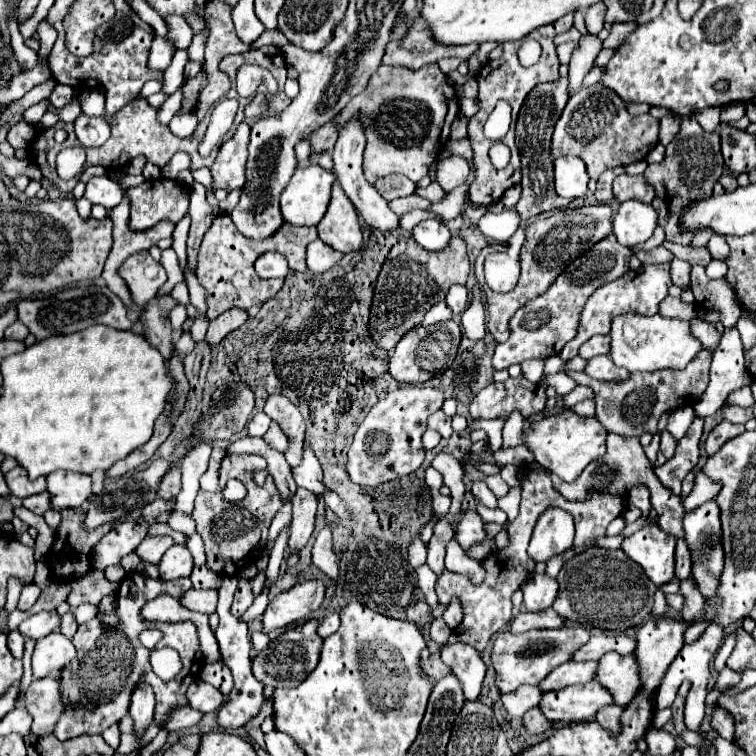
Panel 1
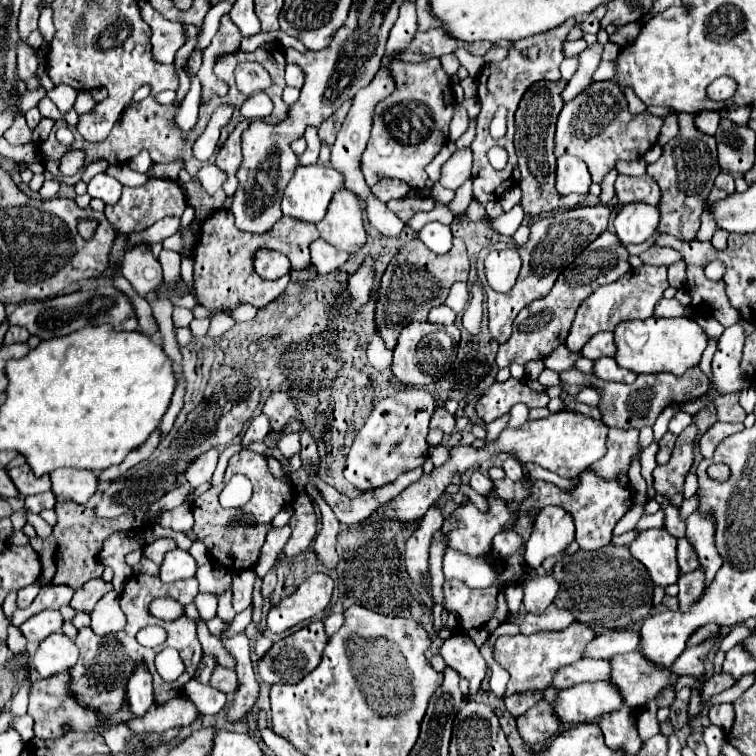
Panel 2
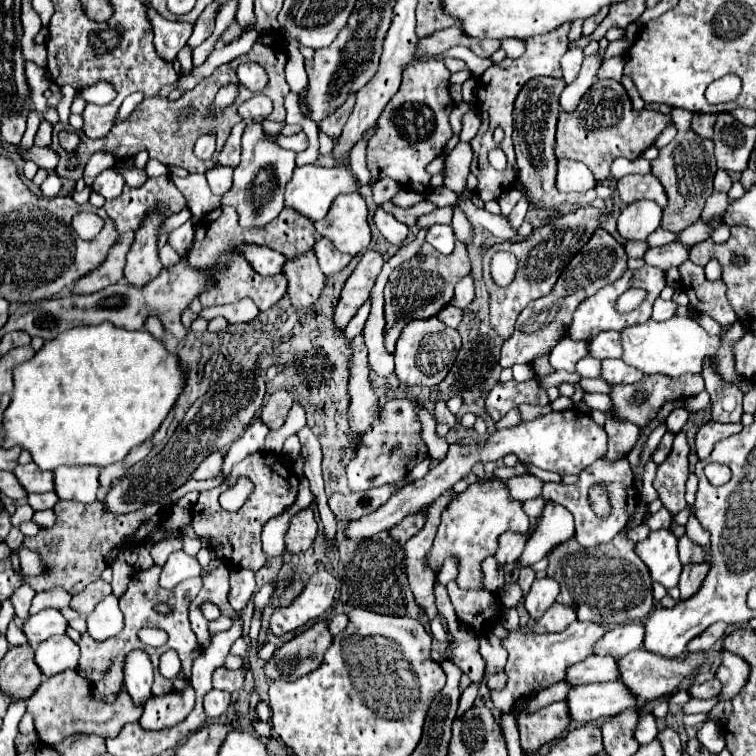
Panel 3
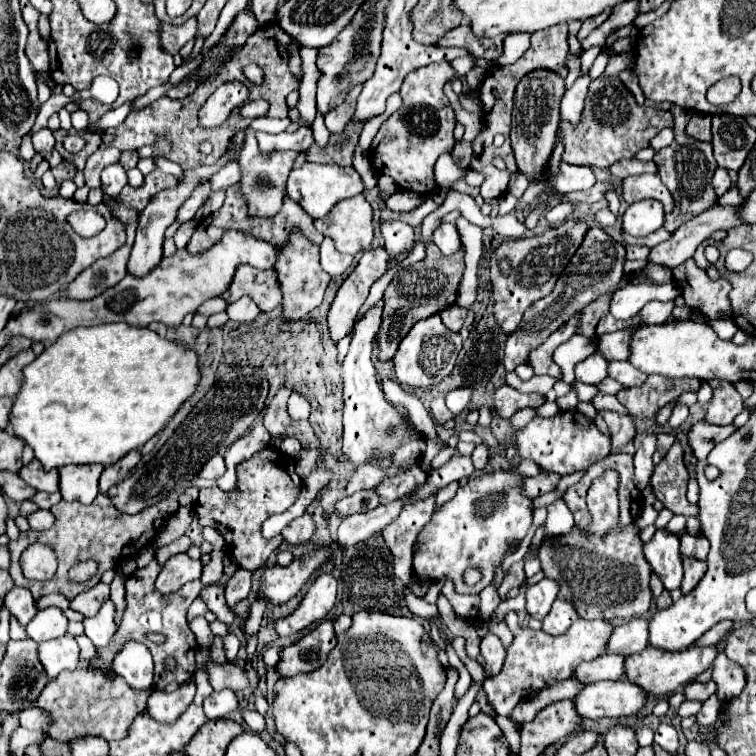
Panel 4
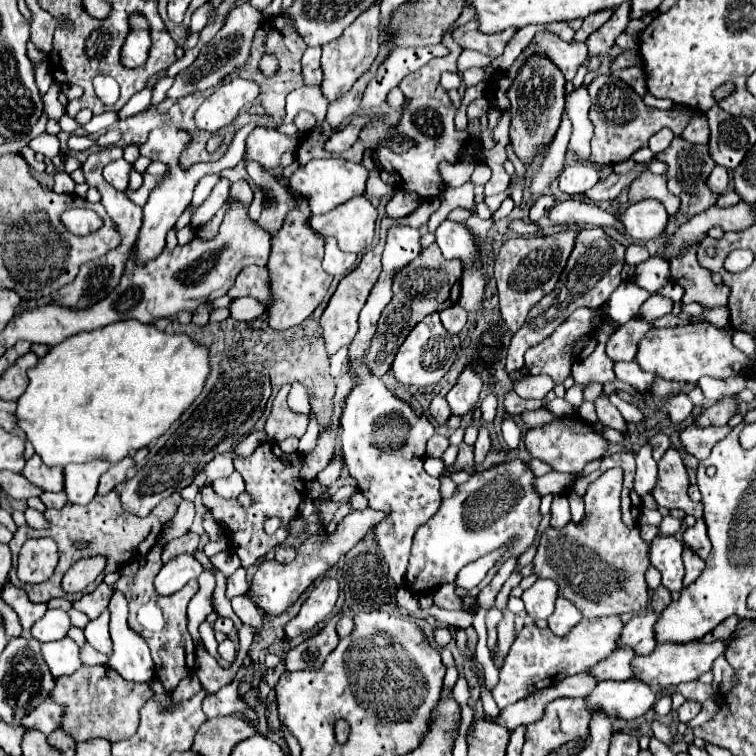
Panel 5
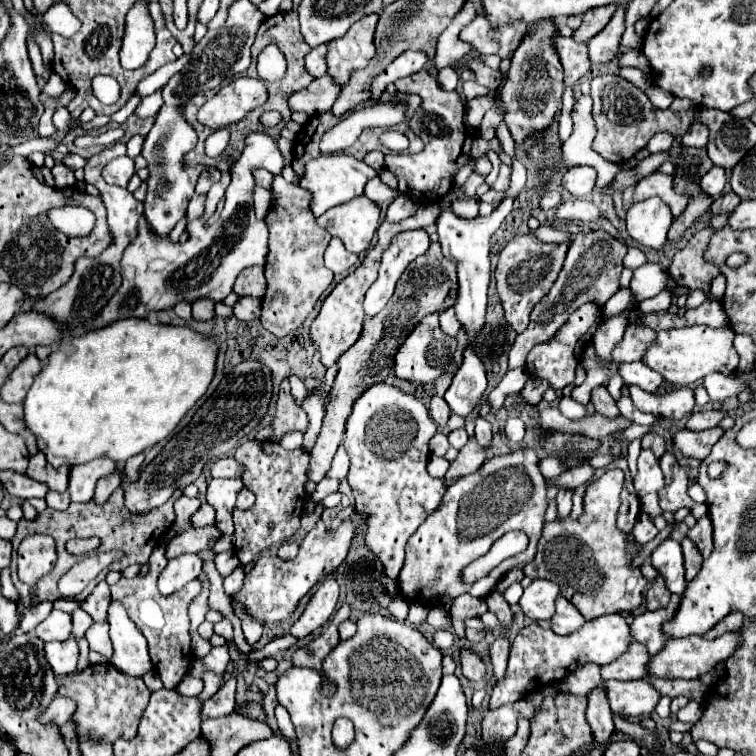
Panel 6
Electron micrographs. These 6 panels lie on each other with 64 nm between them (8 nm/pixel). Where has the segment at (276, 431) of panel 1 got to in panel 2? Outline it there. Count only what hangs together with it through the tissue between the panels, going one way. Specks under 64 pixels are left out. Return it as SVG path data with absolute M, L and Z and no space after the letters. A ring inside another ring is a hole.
M294 432L294 434L278 436L278 438L276 438L276 446L278 446L278 450L280 450L286 458L290 458L292 454L300 452L300 434Z

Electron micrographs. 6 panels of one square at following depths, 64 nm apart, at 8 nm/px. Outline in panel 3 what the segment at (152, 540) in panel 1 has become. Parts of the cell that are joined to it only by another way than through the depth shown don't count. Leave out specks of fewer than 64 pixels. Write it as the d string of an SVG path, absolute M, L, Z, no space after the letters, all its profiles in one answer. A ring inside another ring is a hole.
M180 538L162 540L162 542L158 542L158 544L154 544L154 546L152 546L152 550L150 550L150 556L152 556L154 564L158 564L158 566L164 566L166 558L168 558L168 556L170 556L174 550L180 550L180 548L182 548L182 542L180 542Z

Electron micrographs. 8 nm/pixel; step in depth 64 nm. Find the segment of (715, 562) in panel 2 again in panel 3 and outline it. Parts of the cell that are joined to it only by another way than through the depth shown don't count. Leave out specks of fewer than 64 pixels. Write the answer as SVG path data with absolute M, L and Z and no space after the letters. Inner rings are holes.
M692 514L686 522L686 536L694 542L700 544L706 550L706 562L710 562L710 540L708 540L708 532L704 532L702 524L696 520L696 516Z

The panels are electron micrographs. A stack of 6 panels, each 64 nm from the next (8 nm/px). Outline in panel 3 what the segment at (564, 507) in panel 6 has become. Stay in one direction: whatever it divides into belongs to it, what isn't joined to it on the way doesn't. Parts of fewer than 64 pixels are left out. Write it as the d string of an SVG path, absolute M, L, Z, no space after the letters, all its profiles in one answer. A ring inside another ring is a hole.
M546 504L542 518L534 528L534 532L530 534L518 562L522 566L532 566L546 554L550 554L552 548L568 542L572 536L574 536L572 514L560 504Z

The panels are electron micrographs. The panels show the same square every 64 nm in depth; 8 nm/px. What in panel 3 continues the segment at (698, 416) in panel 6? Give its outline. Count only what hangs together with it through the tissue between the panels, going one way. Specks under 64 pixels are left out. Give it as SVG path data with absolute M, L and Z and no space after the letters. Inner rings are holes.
M704 368L706 390L712 398L712 420L714 422L740 422L742 410L742 390L720 380L712 368Z

